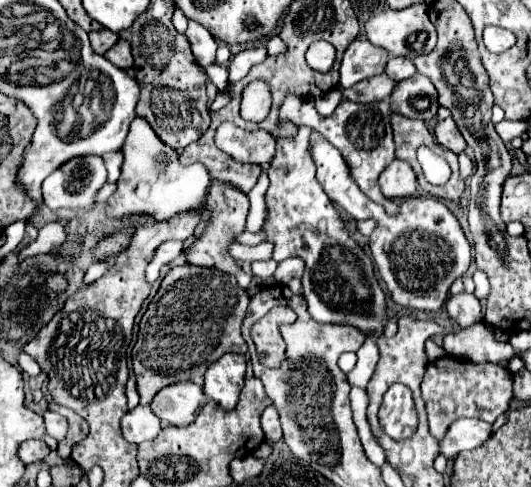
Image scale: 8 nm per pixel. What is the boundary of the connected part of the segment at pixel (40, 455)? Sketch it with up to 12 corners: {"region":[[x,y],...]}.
{"region":[[38,439],[24,441],[18,449],[22,463],[42,461],[50,453]]}

